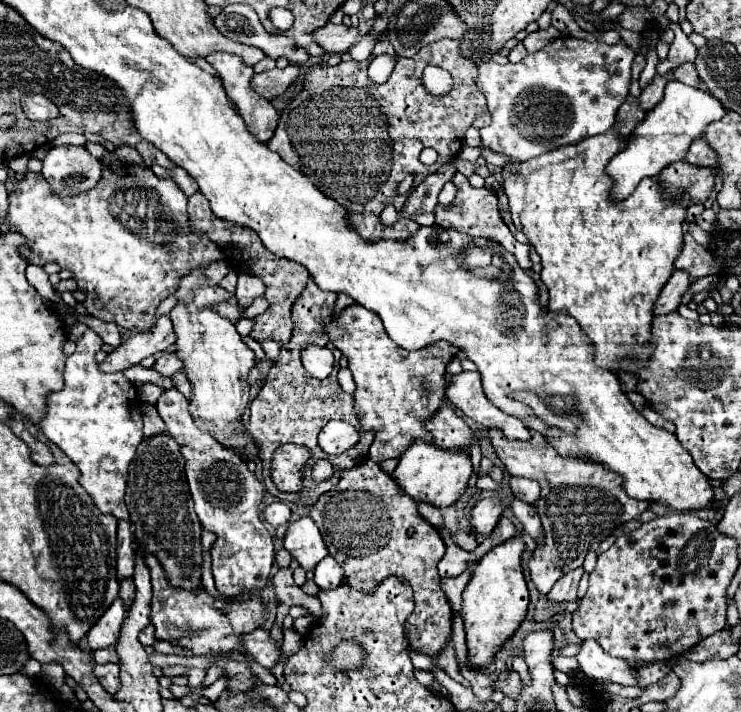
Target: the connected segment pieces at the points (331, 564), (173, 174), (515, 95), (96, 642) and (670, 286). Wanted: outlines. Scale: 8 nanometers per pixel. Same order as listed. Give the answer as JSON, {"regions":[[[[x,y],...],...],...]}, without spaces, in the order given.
{"regions":[[[[326,556],[314,568],[314,574],[316,574],[316,584],[320,590],[334,590],[344,584],[344,574],[340,570],[340,564],[336,564],[336,560],[332,560],[332,556]]],[[[152,166],[152,172],[158,178],[170,178],[174,180],[186,196],[192,196],[192,194],[198,192],[198,184],[192,180],[191,176],[183,168],[177,166],[174,170],[164,170],[160,166]]],[[[556,38],[546,44],[536,54],[528,54],[518,64],[496,64],[494,60],[480,64],[478,70],[478,88],[484,92],[488,100],[488,110],[492,116],[490,126],[480,130],[482,144],[496,154],[504,154],[518,162],[532,160],[544,152],[556,150],[560,146],[578,144],[584,138],[598,136],[608,132],[616,120],[616,112],[620,104],[628,96],[628,88],[632,82],[630,66],[634,60],[634,52],[618,42],[616,46],[608,46],[604,42],[586,42],[578,38]]],[[[116,598],[114,604],[104,612],[104,616],[88,632],[90,650],[100,650],[100,648],[108,648],[108,646],[116,644],[124,616],[126,616],[124,602],[122,602],[122,598]]],[[[676,270],[674,276],[666,282],[664,290],[660,292],[660,296],[656,300],[656,306],[654,306],[654,314],[660,316],[660,314],[676,312],[680,302],[682,302],[682,296],[690,288],[690,284],[692,284],[690,274],[684,272],[684,270]]]]}

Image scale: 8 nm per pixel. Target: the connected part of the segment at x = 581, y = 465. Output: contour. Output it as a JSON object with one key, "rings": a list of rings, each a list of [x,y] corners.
{"rings":[[[490,428],[488,436],[510,476],[530,478],[540,484],[540,498],[532,504],[532,514],[540,516],[544,536],[528,560],[530,578],[540,594],[548,594],[558,578],[580,568],[586,554],[594,552],[610,532],[622,526],[622,522],[634,520],[650,508],[646,500],[632,500],[620,486],[622,478],[604,464],[564,458],[538,432],[532,432],[528,442],[508,440],[498,428]]]}

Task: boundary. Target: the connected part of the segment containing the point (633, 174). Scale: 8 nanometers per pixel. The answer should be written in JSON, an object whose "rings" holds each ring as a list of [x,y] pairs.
{"rings":[[[672,80],[664,90],[664,98],[632,130],[628,146],[622,152],[618,152],[606,168],[606,174],[614,180],[610,192],[612,202],[622,202],[624,198],[628,198],[628,194],[634,192],[642,178],[658,176],[662,168],[666,168],[668,164],[682,160],[684,152],[688,150],[688,144],[692,144],[692,140],[702,138],[702,130],[710,122],[720,120],[724,114],[724,106],[708,92]]]}

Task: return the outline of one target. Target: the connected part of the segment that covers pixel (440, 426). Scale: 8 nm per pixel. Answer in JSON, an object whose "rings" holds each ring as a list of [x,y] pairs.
{"rings":[[[442,406],[440,412],[436,412],[436,416],[426,422],[426,428],[434,436],[434,444],[438,448],[454,450],[454,452],[456,450],[470,452],[474,434],[468,428],[468,424],[460,416],[456,416],[456,412],[452,408]]]}

